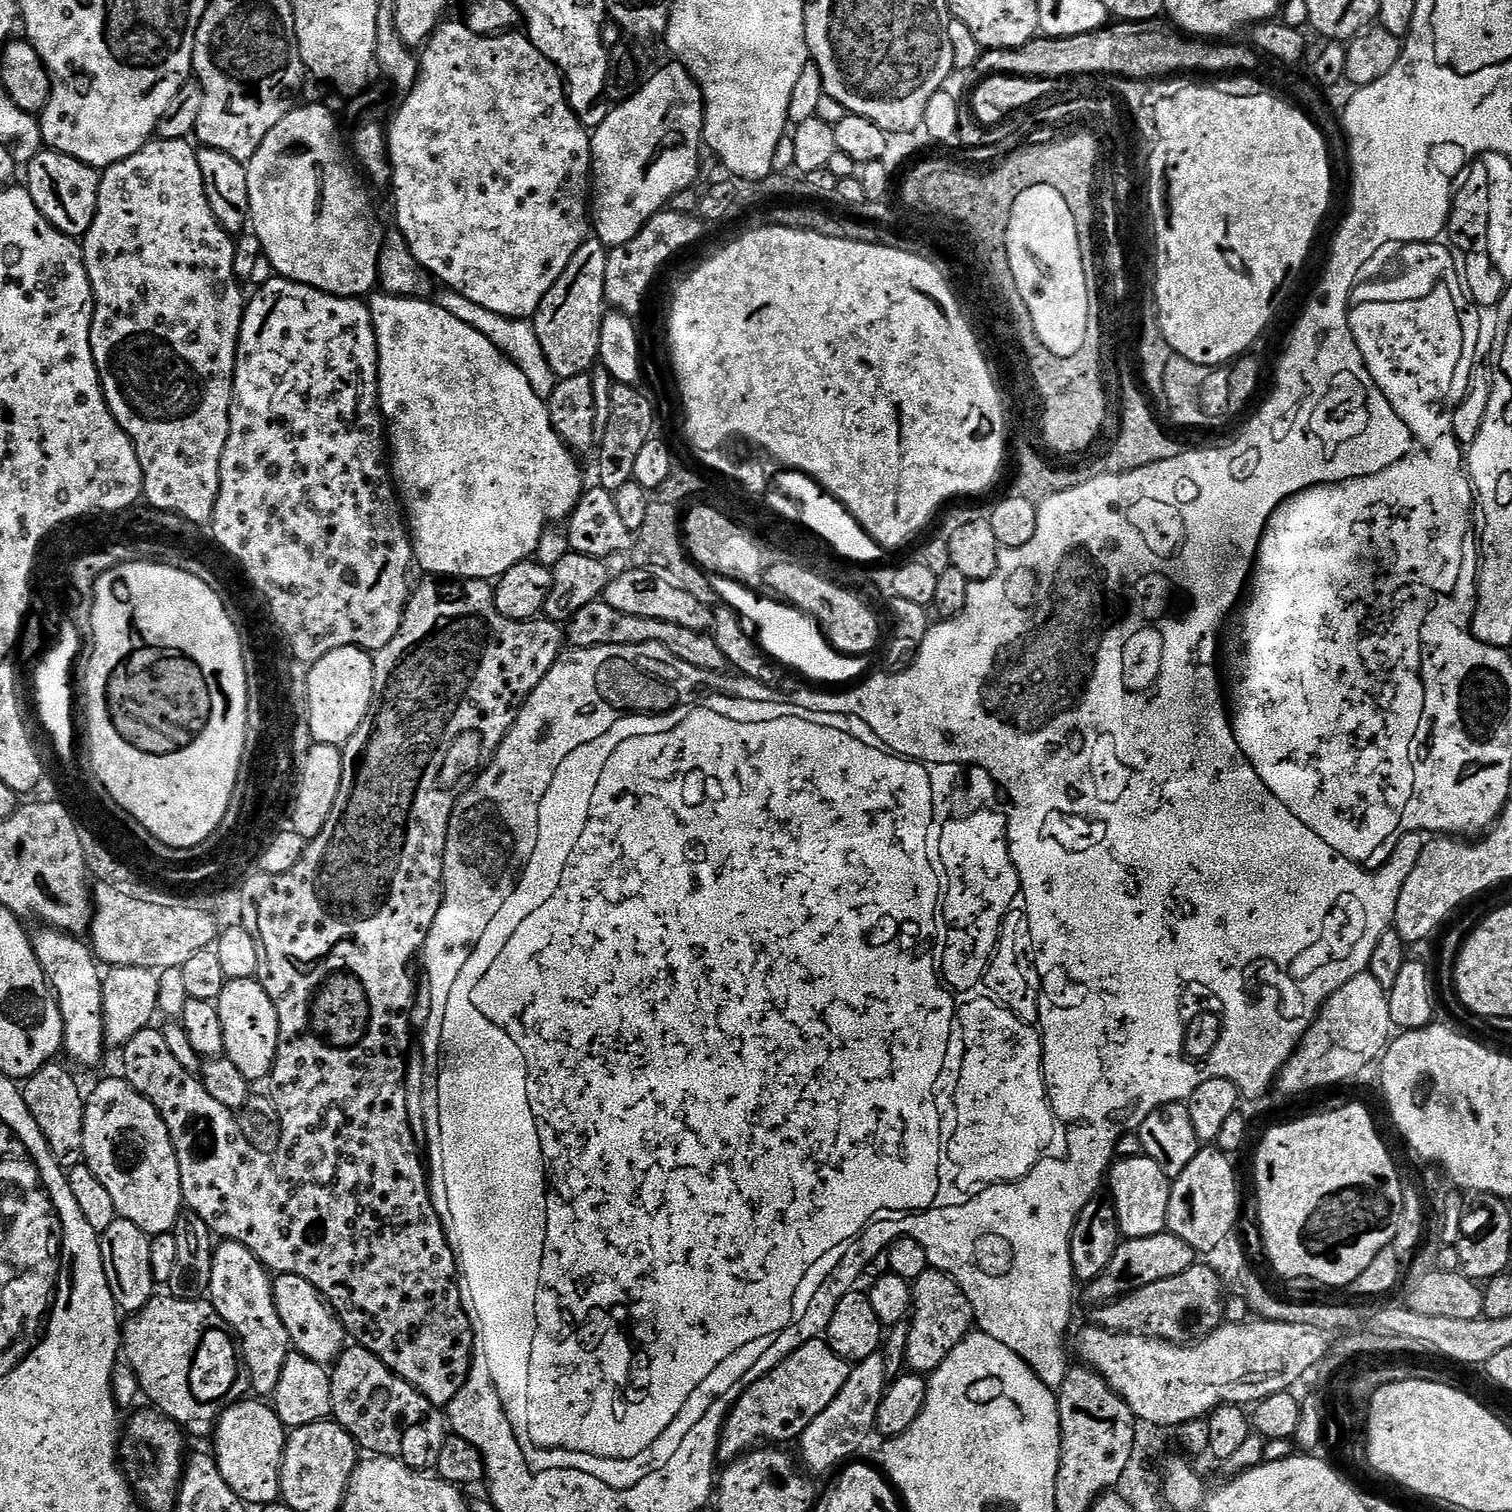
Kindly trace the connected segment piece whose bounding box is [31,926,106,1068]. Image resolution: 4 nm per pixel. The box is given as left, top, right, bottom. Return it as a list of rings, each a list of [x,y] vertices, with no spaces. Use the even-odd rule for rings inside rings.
[[[51,926],[37,927],[37,932],[31,933],[32,949],[46,974],[52,991],[56,994],[56,1001],[62,1010],[62,1022],[64,1023],[64,1046],[63,1051],[69,1052],[74,1059],[86,1067],[92,1068],[106,1053],[104,1043],[104,982],[102,979],[101,965],[94,955],[93,949],[87,943],[84,944],[79,935],[71,932],[62,932]]]

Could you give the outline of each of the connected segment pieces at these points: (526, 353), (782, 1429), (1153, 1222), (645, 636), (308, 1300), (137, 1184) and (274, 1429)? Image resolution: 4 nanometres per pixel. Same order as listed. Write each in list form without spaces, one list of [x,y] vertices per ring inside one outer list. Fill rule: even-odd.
[[[444,290],[441,293],[441,296],[438,296],[440,305],[450,314],[454,314],[458,322],[466,322],[466,326],[478,330],[478,334],[486,337],[507,360],[514,362],[514,366],[522,370],[526,382],[530,382],[534,394],[538,394],[538,398],[547,402],[550,394],[554,394],[558,377],[554,374],[554,370],[550,370],[550,362],[546,362],[546,354],[542,354],[542,342],[538,342],[535,323],[531,319],[519,316],[494,314],[494,310],[486,310],[486,306],[478,306],[478,302],[470,302],[470,298],[451,290]]]
[[[817,1338],[800,1344],[774,1370],[743,1392],[733,1404],[724,1429],[720,1431],[719,1459],[724,1462],[744,1455],[761,1442],[783,1445],[783,1440],[795,1441],[838,1398],[838,1390],[846,1386],[850,1371],[849,1361],[843,1360],[828,1344],[827,1339]]]
[[[1146,1155],[1117,1159],[1106,1177],[1106,1188],[1112,1191],[1110,1199],[1116,1208],[1121,1237],[1130,1240],[1150,1238],[1167,1229],[1172,1180],[1162,1170],[1162,1166],[1158,1166],[1158,1162]]]
[[[602,598],[590,602],[590,606],[582,606],[582,610],[578,610],[578,614],[567,621],[566,640],[567,643],[569,640],[572,648],[661,644],[678,658],[690,662],[690,666],[698,666],[698,670],[724,674],[730,668],[715,635],[698,630],[686,630],[686,626],[678,626],[678,622],[662,622],[662,618],[638,618],[638,614],[622,614],[622,610],[614,610],[614,606],[610,606]]]
[[[285,1272],[275,1277],[272,1289],[274,1302],[278,1306],[278,1318],[290,1334],[292,1348],[306,1358],[325,1366],[331,1365],[346,1347],[346,1329],[343,1320],[335,1315],[321,1289],[315,1288],[311,1280],[298,1278],[295,1272]]]
[[[127,1079],[104,1080],[92,1093],[87,1093],[84,1106],[84,1160],[88,1168],[94,1170],[98,1182],[110,1190],[119,1219],[134,1222],[134,1226],[148,1233],[149,1237],[175,1228],[184,1204],[175,1147],[159,1110],[139,1090],[130,1086]]]
[[[260,1398],[237,1400],[216,1422],[214,1455],[226,1486],[249,1506],[267,1506],[280,1500],[280,1471],[284,1457],[286,1429],[275,1407]]]

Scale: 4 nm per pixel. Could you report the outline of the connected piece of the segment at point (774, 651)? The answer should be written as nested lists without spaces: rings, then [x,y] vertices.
[[[711,575],[709,580],[714,587],[717,597],[723,603],[726,603],[729,607],[735,608],[737,613],[749,625],[754,624],[758,628],[758,630],[756,629],[756,632],[758,636],[760,634],[764,638],[764,640],[762,639],[762,642],[765,646],[764,649],[766,653],[776,660],[777,663],[783,664],[784,661],[792,662],[793,666],[806,677],[828,684],[834,684],[836,682],[846,682],[845,684],[848,684],[859,679],[860,677],[858,676],[862,672],[865,671],[864,673],[867,673],[869,671],[869,669],[867,670],[868,662],[870,662],[868,656],[847,656],[844,653],[837,651],[833,648],[832,644],[825,639],[824,634],[820,629],[820,625],[816,623],[813,618],[798,611],[791,605],[776,601],[768,596],[765,596],[766,598],[760,598],[756,596],[758,594],[755,591],[752,591],[743,584],[737,583],[736,580],[726,579],[724,576]]]

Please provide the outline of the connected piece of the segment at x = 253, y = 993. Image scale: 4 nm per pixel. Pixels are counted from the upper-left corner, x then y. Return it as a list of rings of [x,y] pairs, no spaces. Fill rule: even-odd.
[[[259,979],[229,980],[220,999],[220,1017],[224,1035],[224,1055],[249,1082],[267,1081],[280,1051],[280,1010],[274,1006],[272,994]]]

